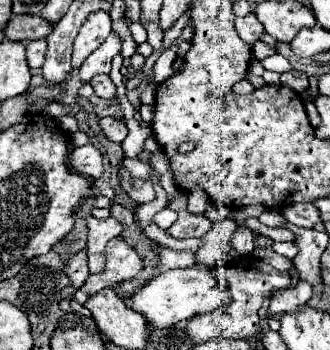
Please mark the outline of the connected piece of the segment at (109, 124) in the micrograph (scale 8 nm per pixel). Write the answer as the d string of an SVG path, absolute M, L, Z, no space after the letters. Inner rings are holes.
M114 117L100 119L101 132L111 140L111 142L123 142L127 136L127 126L125 121L117 120Z

